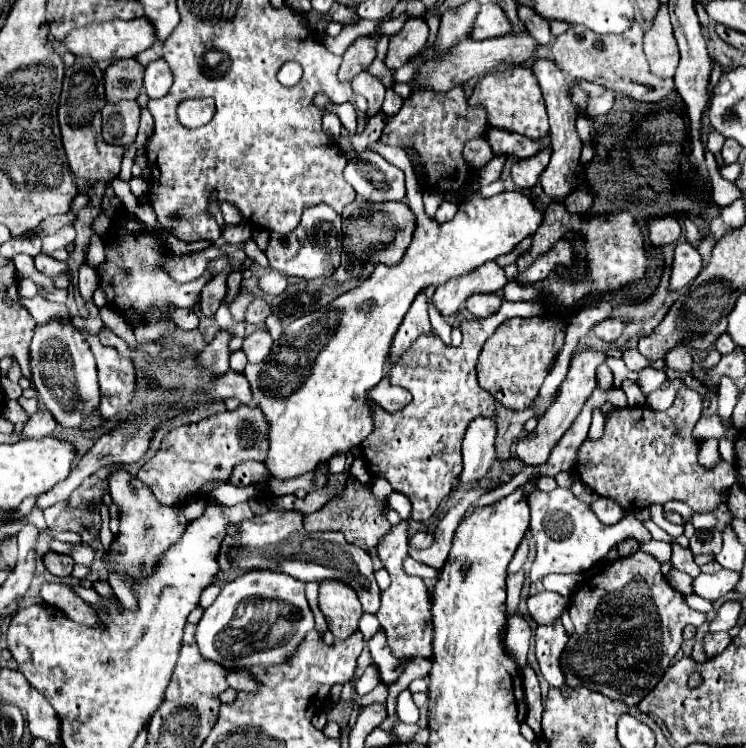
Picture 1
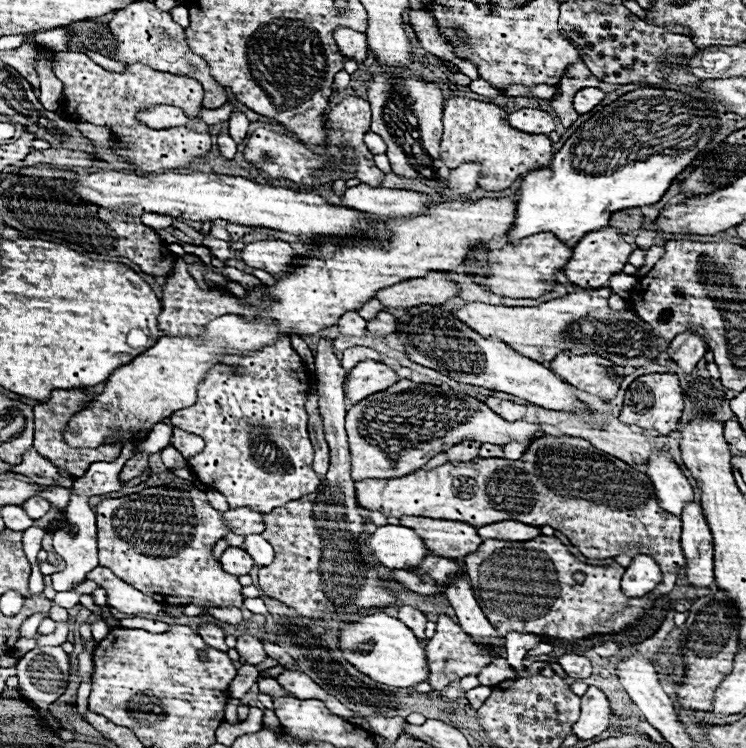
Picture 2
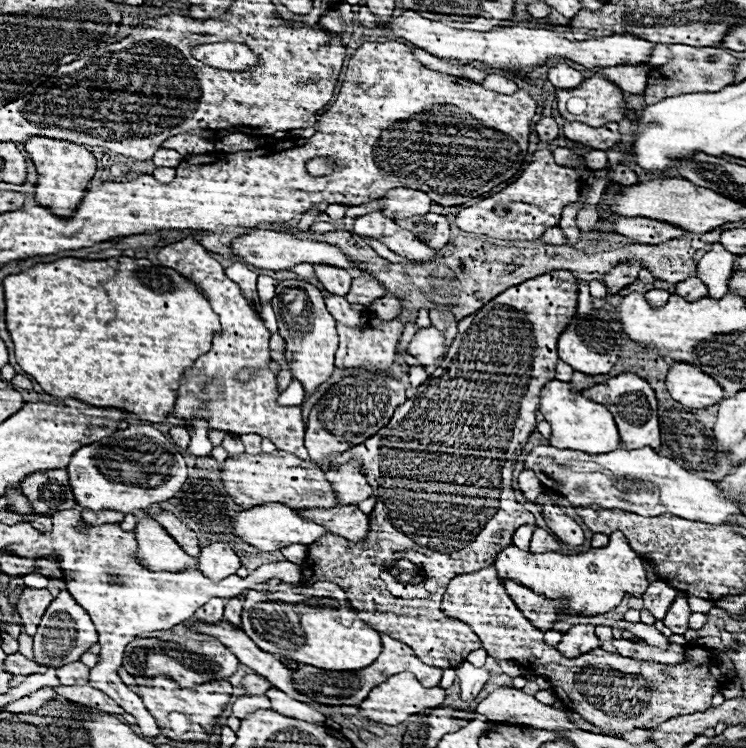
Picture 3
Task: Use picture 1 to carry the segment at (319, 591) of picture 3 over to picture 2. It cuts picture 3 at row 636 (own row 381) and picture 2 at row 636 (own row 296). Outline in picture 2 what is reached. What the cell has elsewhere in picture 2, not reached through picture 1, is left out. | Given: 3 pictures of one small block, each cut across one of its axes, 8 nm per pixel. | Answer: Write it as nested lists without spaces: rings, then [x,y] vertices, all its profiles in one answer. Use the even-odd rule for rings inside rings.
[[[384,612],[366,614],[358,622],[342,624],[338,648],[344,652],[348,664],[352,664],[356,670],[360,670],[374,682],[394,688],[410,688],[416,682],[428,680],[428,662],[424,656],[424,646],[410,632],[410,628],[406,628],[406,624]]]

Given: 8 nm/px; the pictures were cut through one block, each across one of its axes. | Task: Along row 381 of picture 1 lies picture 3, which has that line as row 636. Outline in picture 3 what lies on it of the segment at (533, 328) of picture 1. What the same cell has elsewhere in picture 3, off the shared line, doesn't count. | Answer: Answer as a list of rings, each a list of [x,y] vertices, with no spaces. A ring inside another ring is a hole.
[[[494,566],[454,576],[440,606],[446,616],[458,618],[474,630],[488,656],[494,660],[512,660],[532,676],[546,676],[554,686],[554,694],[568,710],[578,712],[584,720],[604,730],[630,732],[634,728],[656,728],[662,720],[704,712],[710,708],[714,692],[722,690],[728,682],[728,678],[720,674],[716,652],[700,646],[688,646],[686,662],[678,666],[638,662],[602,648],[586,652],[586,656],[566,658],[554,646],[548,646],[544,634],[518,612],[496,578]]]

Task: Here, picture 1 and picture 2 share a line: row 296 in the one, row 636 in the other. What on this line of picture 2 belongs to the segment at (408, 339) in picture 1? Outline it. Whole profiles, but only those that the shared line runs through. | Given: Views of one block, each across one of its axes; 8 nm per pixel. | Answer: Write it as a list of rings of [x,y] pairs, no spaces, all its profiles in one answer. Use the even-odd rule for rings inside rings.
[[[402,606],[400,610],[398,610],[398,618],[414,632],[414,636],[418,638],[418,640],[424,640],[426,636],[424,636],[424,626],[426,626],[426,616],[418,610],[418,608],[412,608],[412,606]]]

